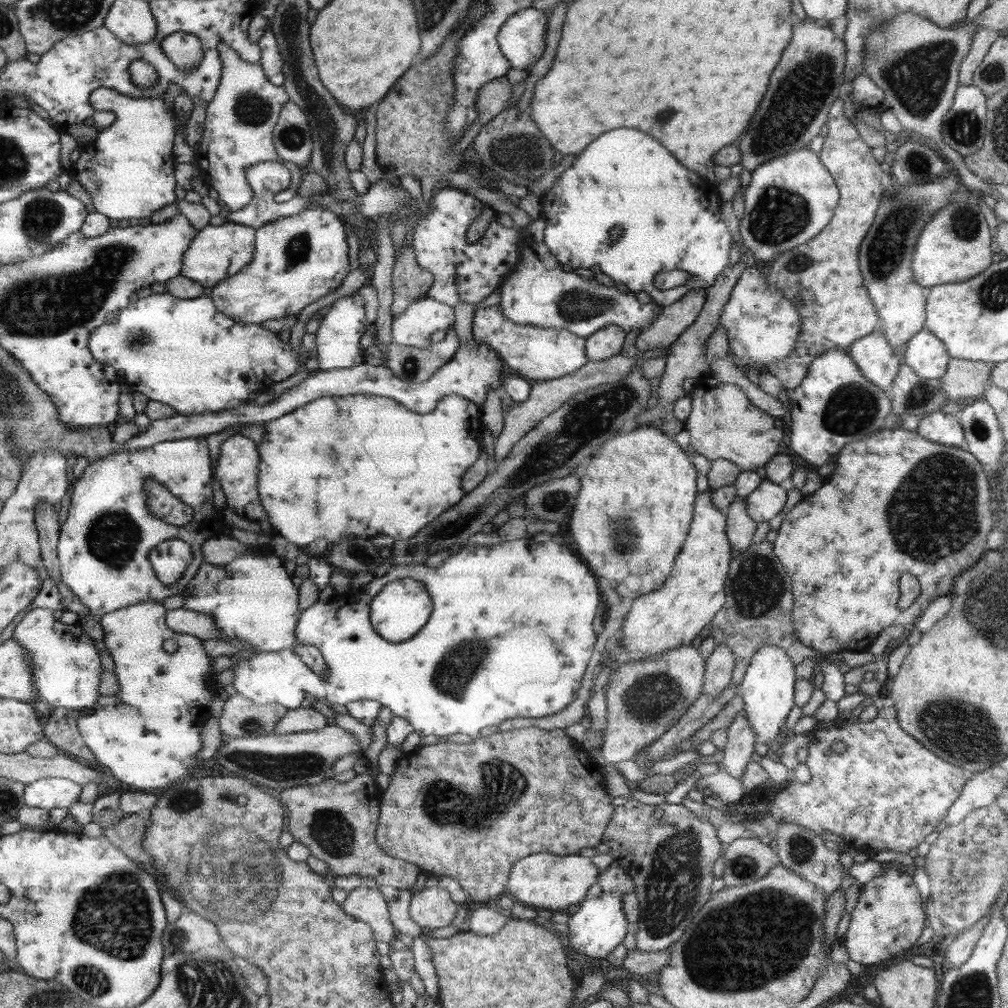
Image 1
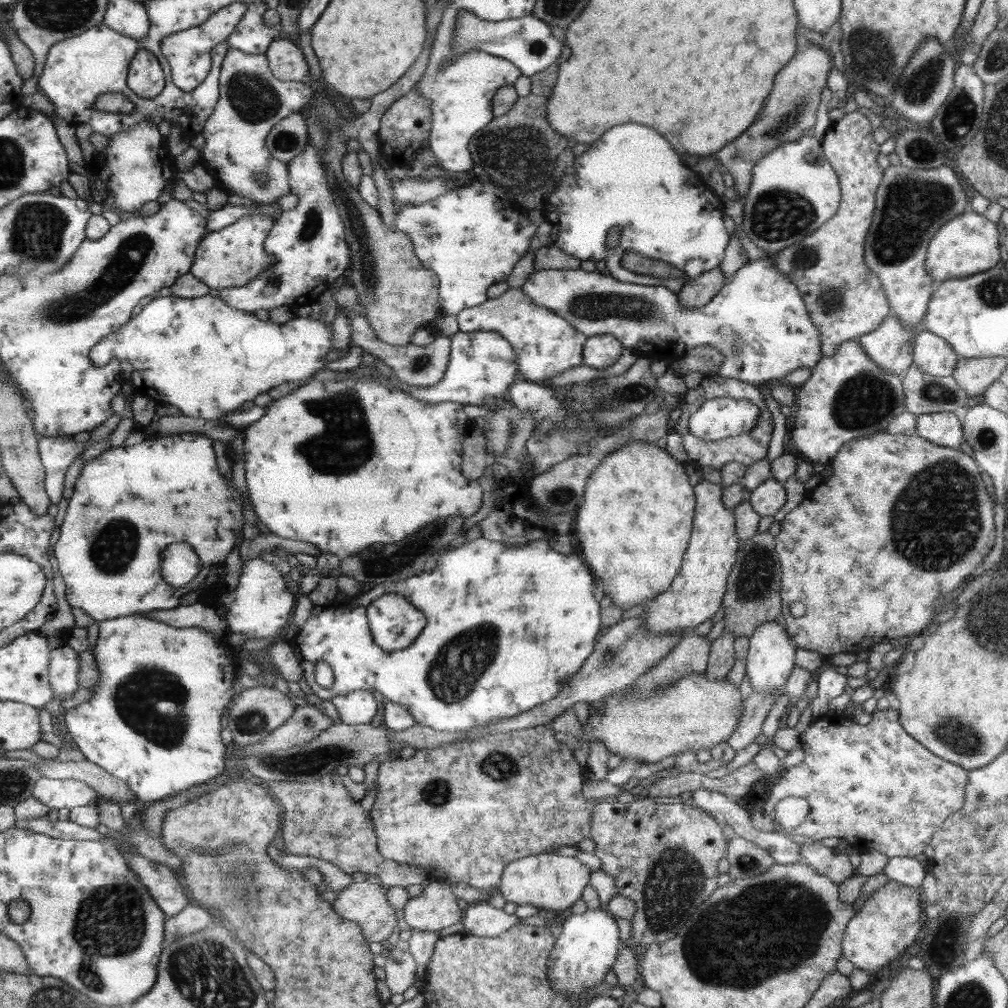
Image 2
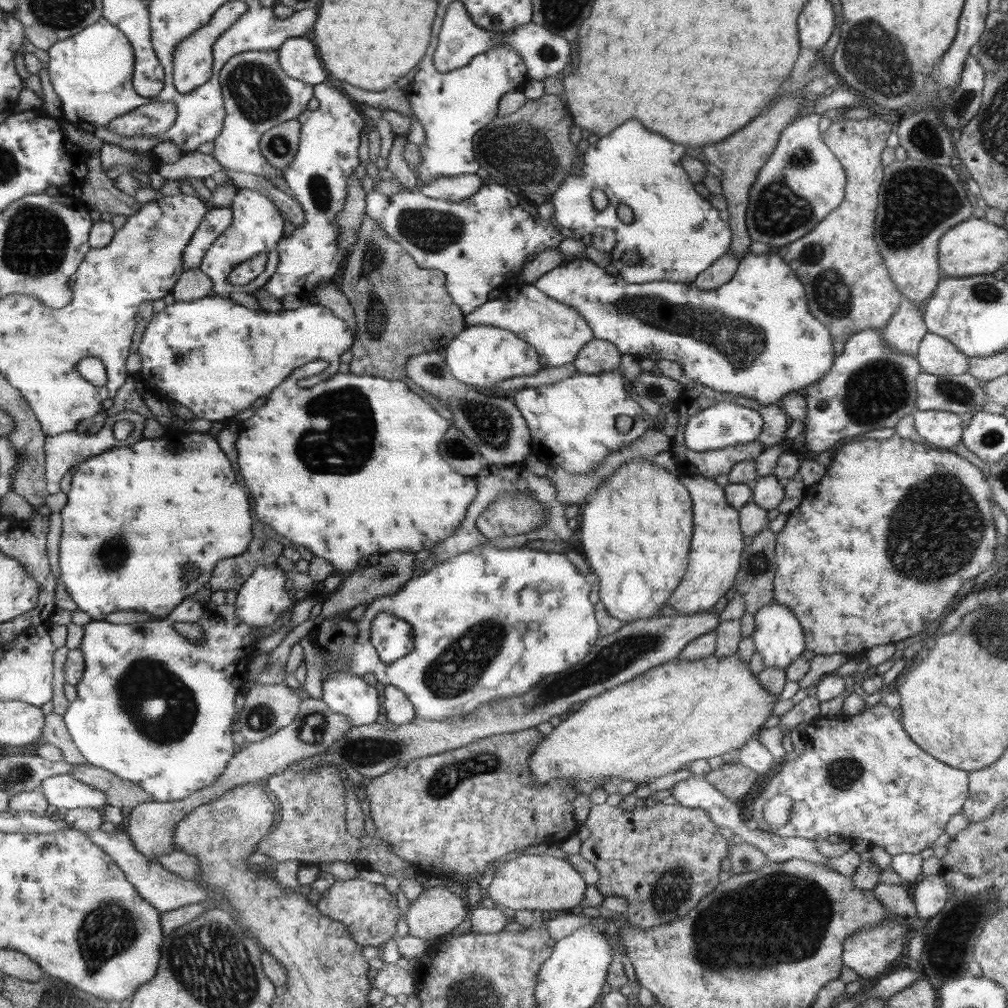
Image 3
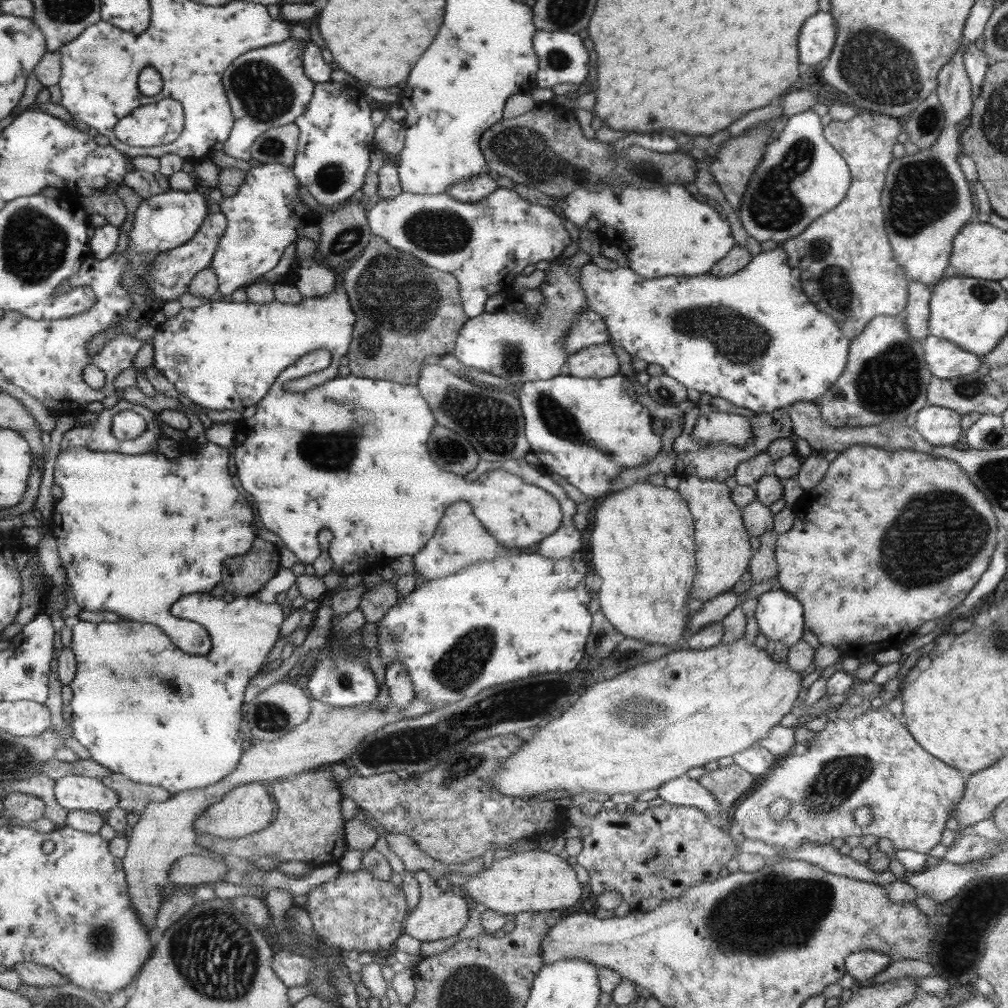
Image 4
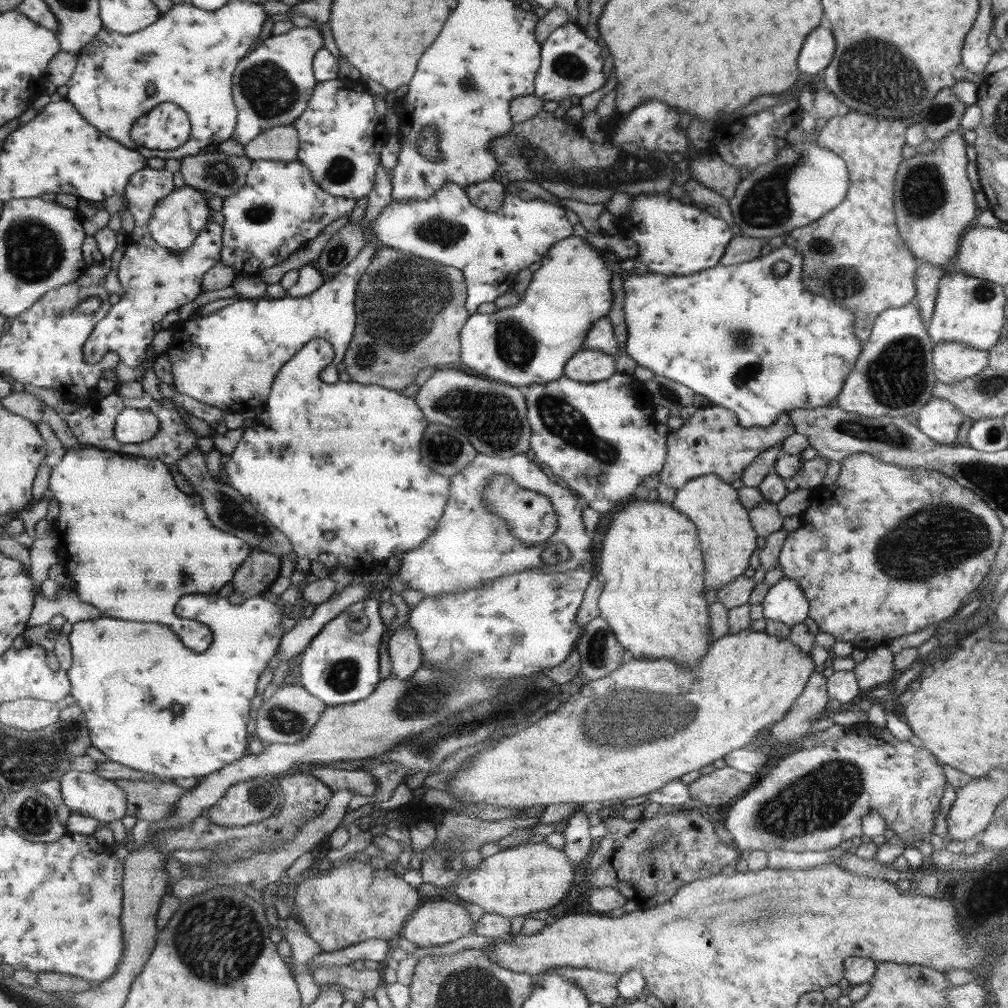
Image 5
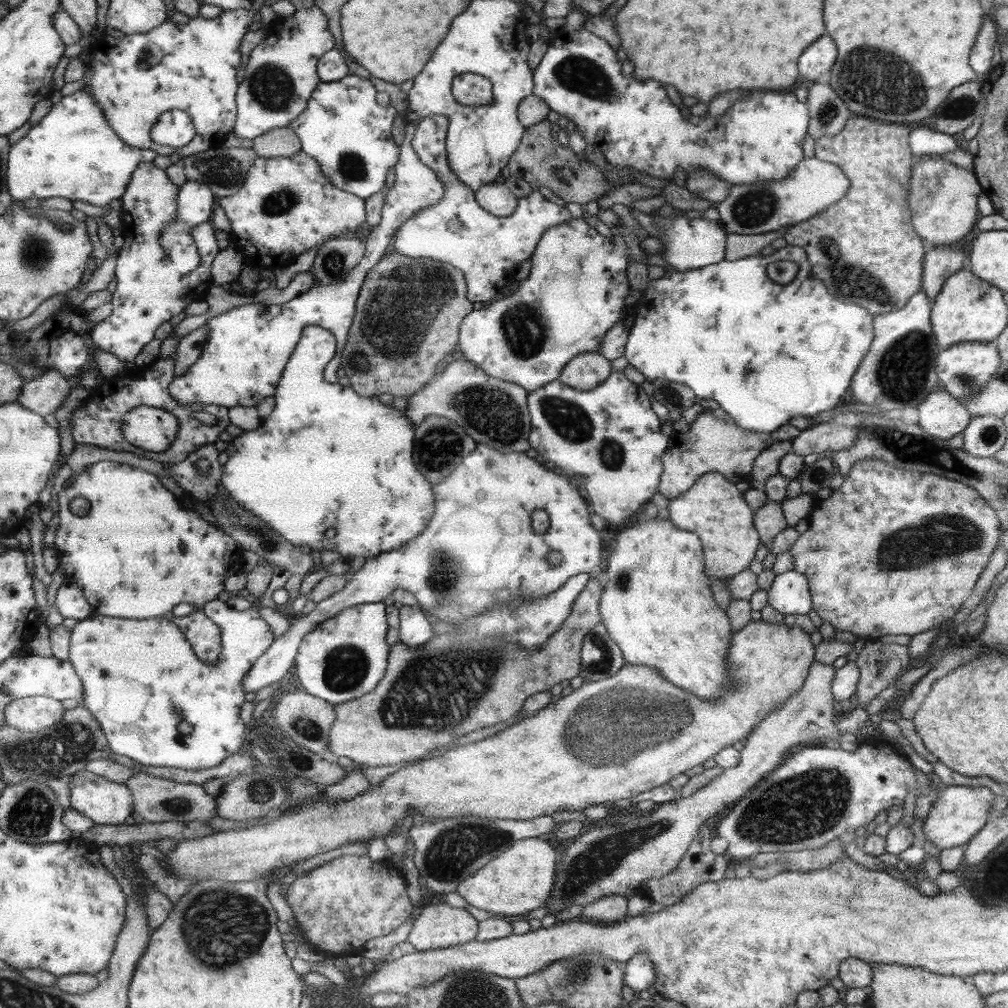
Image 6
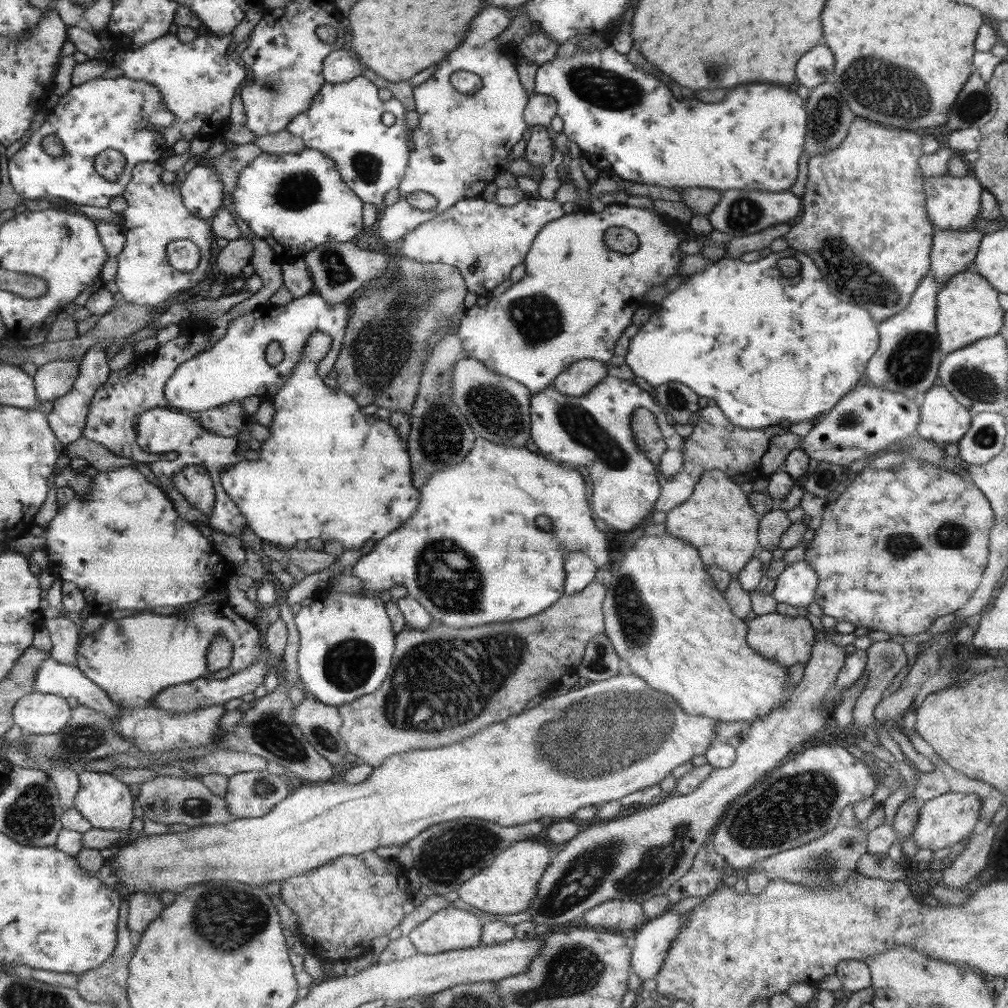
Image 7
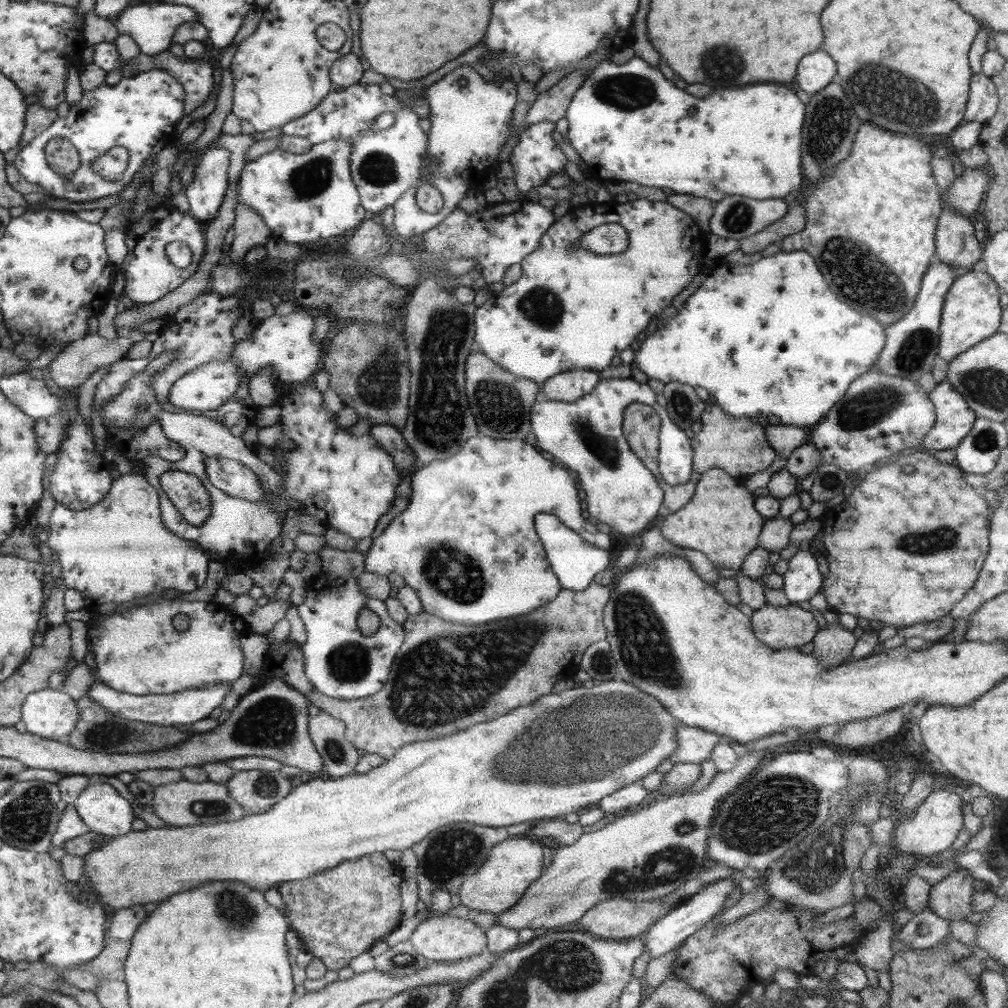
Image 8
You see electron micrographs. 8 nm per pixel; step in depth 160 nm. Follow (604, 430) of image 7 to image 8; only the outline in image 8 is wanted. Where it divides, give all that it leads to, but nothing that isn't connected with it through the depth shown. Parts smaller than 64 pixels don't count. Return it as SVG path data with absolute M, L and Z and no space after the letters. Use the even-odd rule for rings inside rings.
M632 378L601 379L590 394L578 398L578 402L558 402L548 398L538 397L533 404L531 412L531 431L536 436L538 449L550 452L554 458L558 458L568 470L574 470L580 486L586 494L588 514L595 522L607 524L620 534L638 534L646 531L650 522L656 518L663 503L663 490L651 473L651 470L634 454L629 447L623 433L624 409L630 404L639 402L657 410L661 418L662 432L659 437L660 466L666 464L666 468L674 468L676 474L682 474L682 478L690 478L693 474L693 448L692 439L684 429L680 428L667 413L666 408L656 401L656 394L649 385L639 384Z

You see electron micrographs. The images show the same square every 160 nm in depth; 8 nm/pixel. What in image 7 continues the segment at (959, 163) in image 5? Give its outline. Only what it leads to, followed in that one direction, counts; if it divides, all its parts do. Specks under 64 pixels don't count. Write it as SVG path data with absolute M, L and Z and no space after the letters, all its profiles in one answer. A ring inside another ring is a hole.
M972 173L964 177L954 177L949 174L944 176L924 175L926 210L934 228L940 230L969 228L968 224L978 216L978 212L981 212L980 194L982 190L982 185Z

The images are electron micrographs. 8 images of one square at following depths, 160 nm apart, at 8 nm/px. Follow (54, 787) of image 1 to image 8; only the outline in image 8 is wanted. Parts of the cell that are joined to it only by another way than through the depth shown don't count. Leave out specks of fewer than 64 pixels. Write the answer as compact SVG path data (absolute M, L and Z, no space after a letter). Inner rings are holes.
M108 782L88 784L73 806L90 831L104 836L128 834L136 818L132 804Z

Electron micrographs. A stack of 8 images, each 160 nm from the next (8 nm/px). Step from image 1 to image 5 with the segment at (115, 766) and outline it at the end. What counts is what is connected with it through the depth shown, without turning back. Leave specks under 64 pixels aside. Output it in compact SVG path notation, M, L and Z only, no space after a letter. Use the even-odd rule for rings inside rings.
M217 593L186 594L181 596L175 606L175 613L180 618L190 619L195 624L206 625L213 634L210 646L202 653L195 653L186 648L184 643L174 634L174 631L162 623L156 622L134 622L125 621L112 617L98 617L95 619L77 622L73 625L68 638L71 644L72 664L67 670L69 681L71 682L70 695L73 696L75 703L80 706L80 710L86 715L86 726L90 732L92 746L108 757L116 764L128 766L130 770L156 775L156 780L174 784L176 778L202 778L206 775L219 772L227 765L248 754L249 744L248 730L250 715L250 700L257 695L256 684L262 672L267 668L267 664L274 658L285 627L282 624L282 605L280 602L272 602L263 597L263 594L245 598L240 605L234 605L228 598L219 596ZM180 704L182 713L176 715L172 712L172 706Z

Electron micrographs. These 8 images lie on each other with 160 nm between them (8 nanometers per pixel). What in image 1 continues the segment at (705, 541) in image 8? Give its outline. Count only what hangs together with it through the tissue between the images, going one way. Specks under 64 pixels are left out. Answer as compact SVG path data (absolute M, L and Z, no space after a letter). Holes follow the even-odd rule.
M711 490L698 492L694 503L694 515L689 533L676 557L672 572L664 586L634 598L621 629L623 637L620 644L625 648L626 655L630 654L631 661L659 657L667 650L680 645L691 644L700 635L706 624L711 624L715 614L725 603L725 580L729 571L733 550L726 534L726 518L711 499Z

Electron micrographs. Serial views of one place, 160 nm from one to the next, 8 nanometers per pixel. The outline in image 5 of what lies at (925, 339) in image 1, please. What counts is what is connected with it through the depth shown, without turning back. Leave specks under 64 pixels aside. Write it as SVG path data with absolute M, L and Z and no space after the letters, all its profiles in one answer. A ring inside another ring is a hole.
M936 342L933 346L933 373L936 381L954 385L980 374L989 366L989 351L961 342Z

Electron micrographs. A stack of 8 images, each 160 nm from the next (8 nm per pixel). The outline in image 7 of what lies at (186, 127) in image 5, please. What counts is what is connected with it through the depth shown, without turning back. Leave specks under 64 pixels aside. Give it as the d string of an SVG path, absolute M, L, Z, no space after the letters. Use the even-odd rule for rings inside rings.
M99 77L72 85L66 95L60 96L56 107L47 111L42 126L9 158L11 183L26 200L48 194L76 205L108 207L112 198L126 190L138 163L158 162L166 150L165 138L148 126L145 129L145 123L167 127L174 121L175 114L166 108L160 89L142 79ZM44 137L58 137L64 145L63 155L54 158L46 154L41 145ZM106 149L117 150L125 158L124 170L114 182L104 180L94 168L94 157Z

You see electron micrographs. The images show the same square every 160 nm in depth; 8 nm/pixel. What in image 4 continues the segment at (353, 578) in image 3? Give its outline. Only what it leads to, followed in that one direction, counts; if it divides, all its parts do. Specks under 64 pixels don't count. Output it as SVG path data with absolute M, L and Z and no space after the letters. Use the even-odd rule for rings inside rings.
M381 580L378 586L372 586L370 590L362 595L358 609L363 612L363 617L367 620L369 625L374 625L379 620L384 618L384 615L400 600L398 591L396 590L393 581L384 582Z

